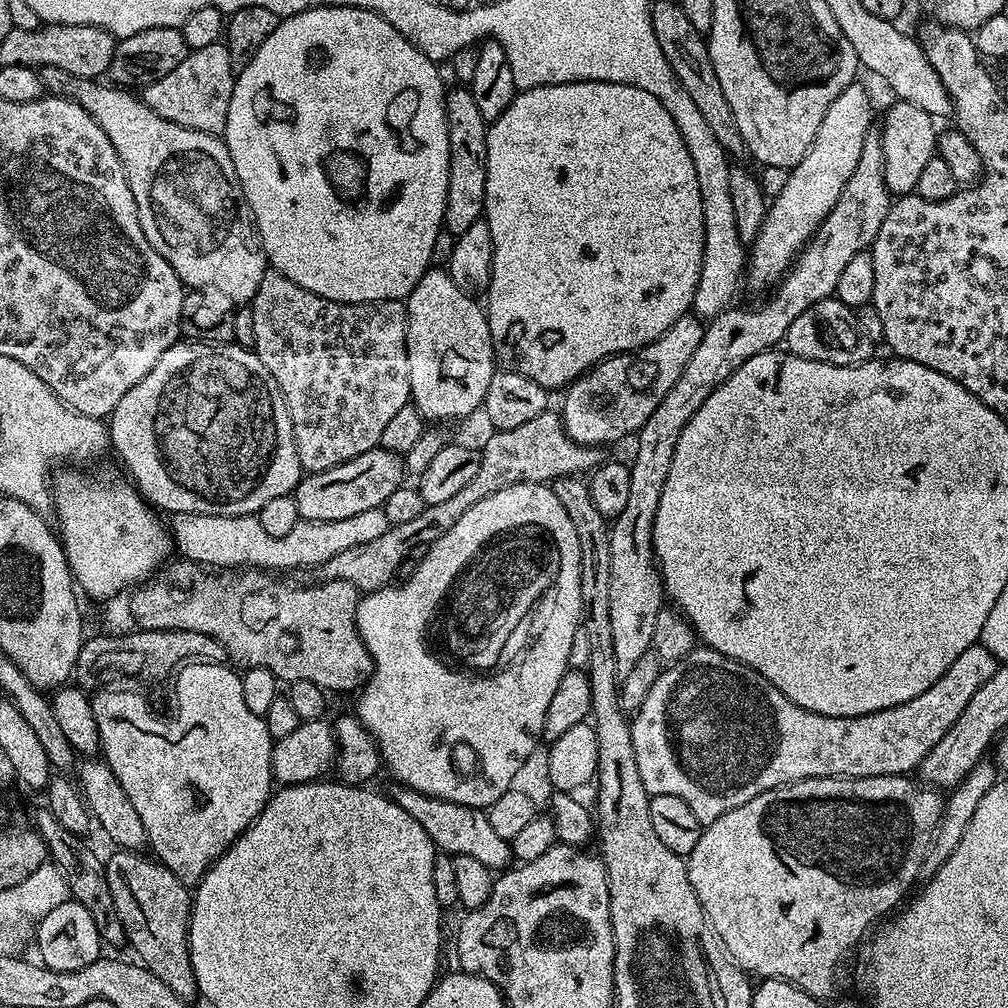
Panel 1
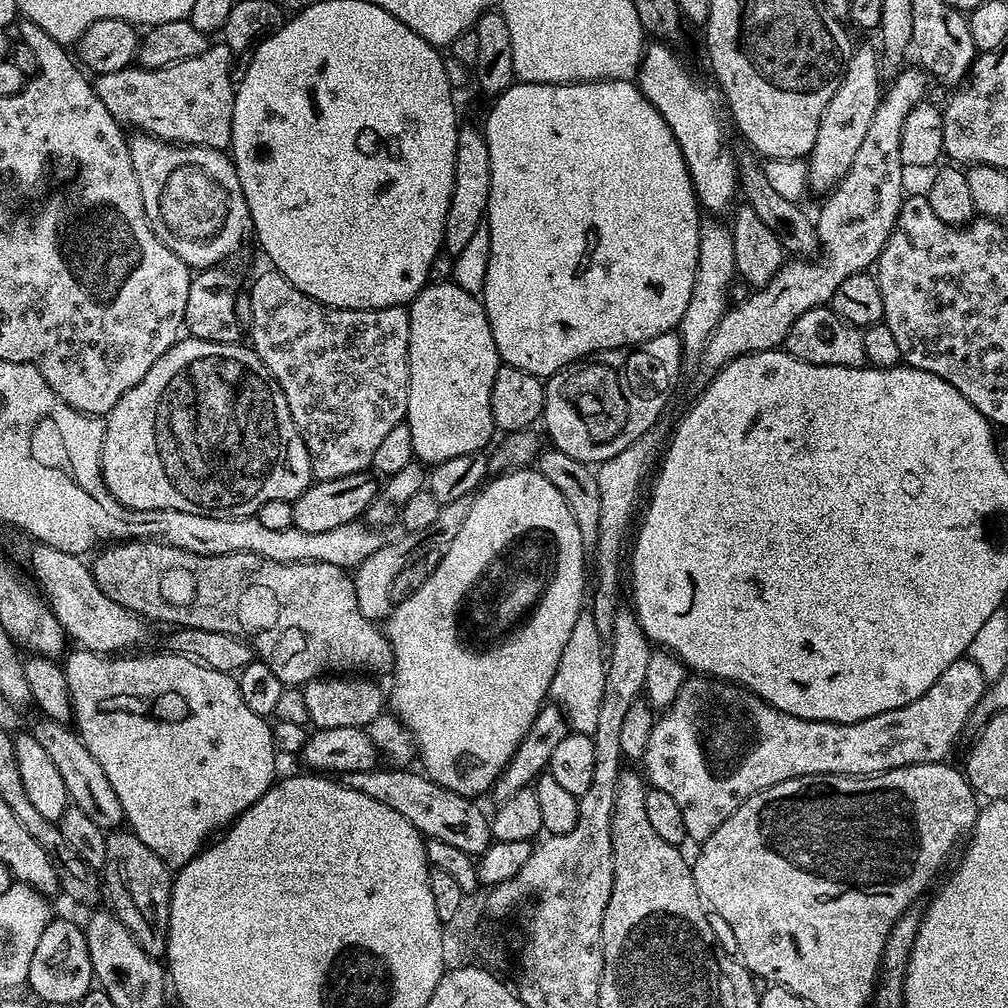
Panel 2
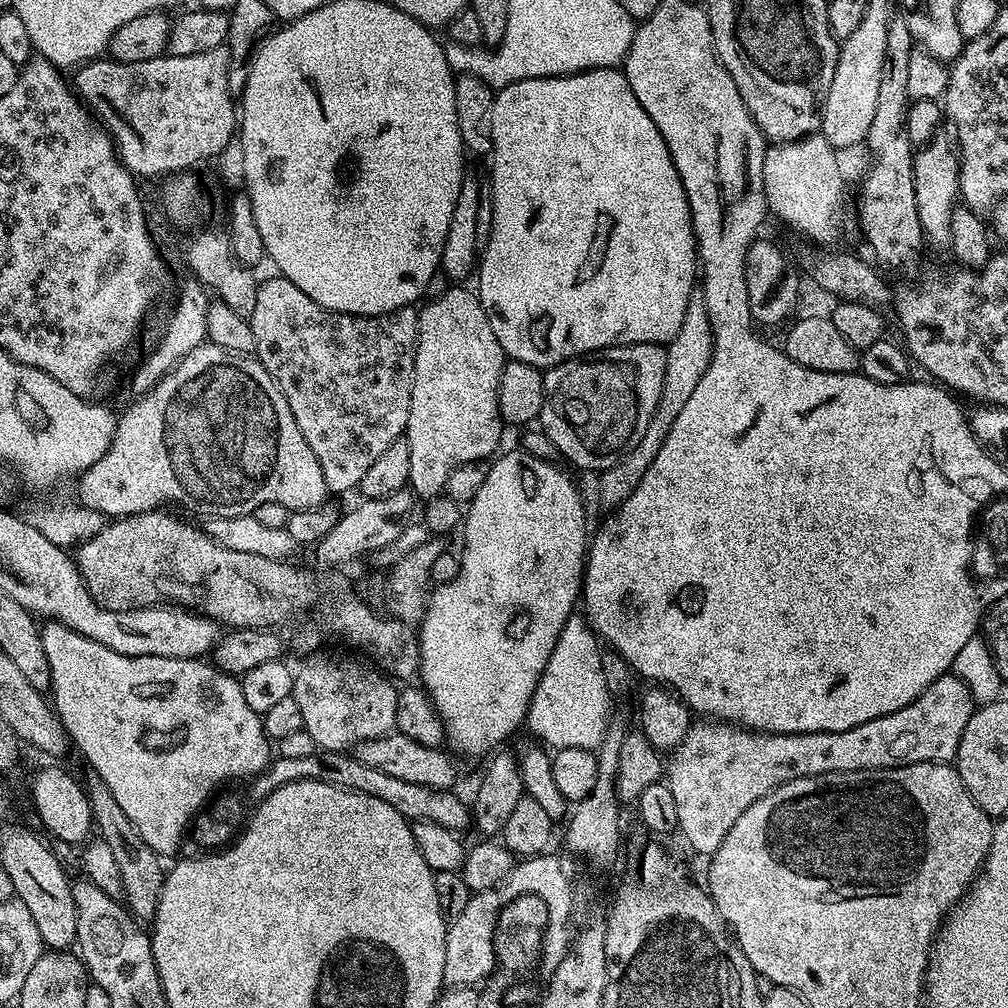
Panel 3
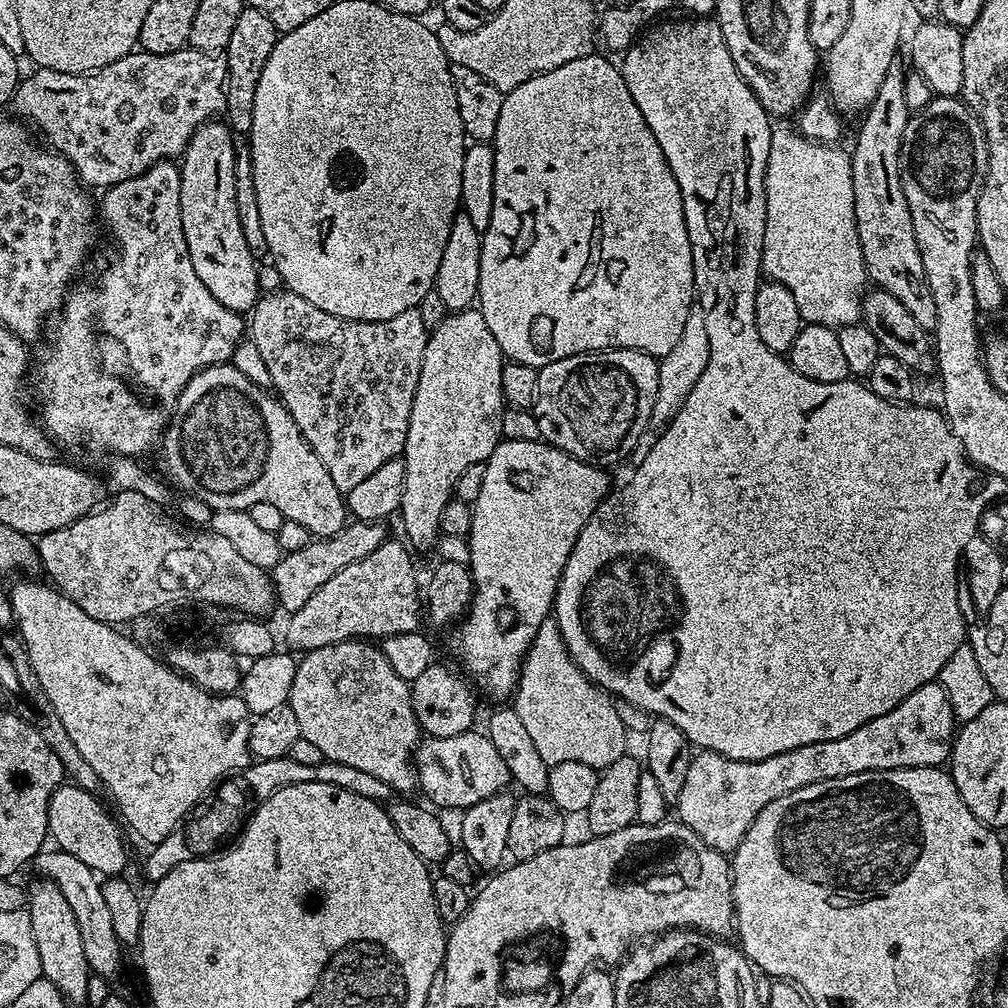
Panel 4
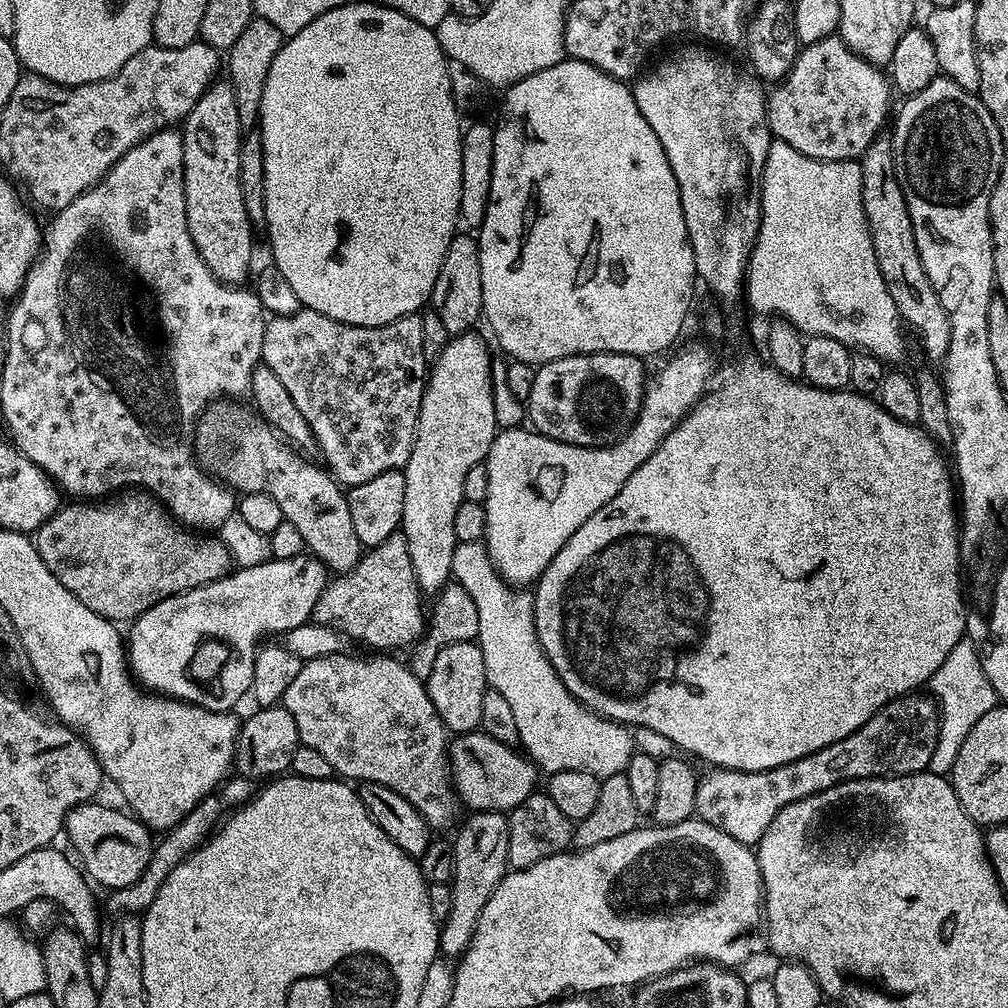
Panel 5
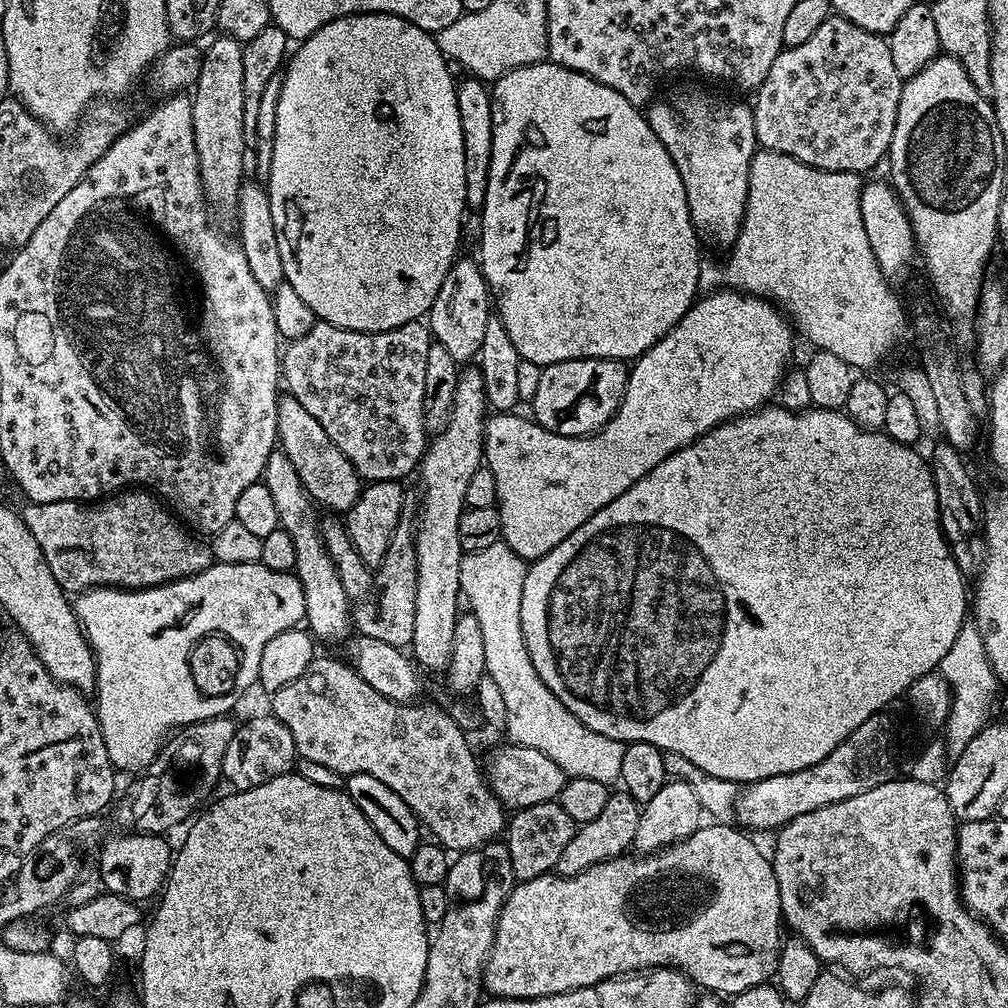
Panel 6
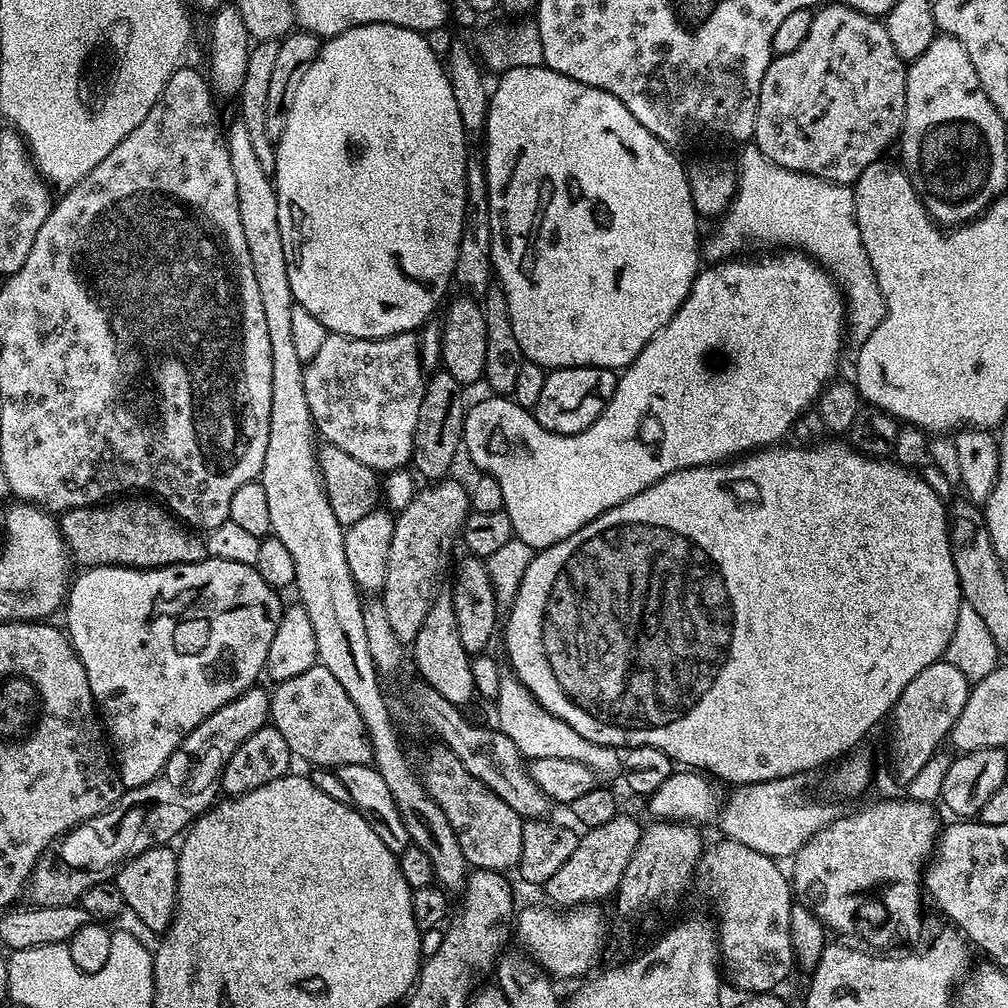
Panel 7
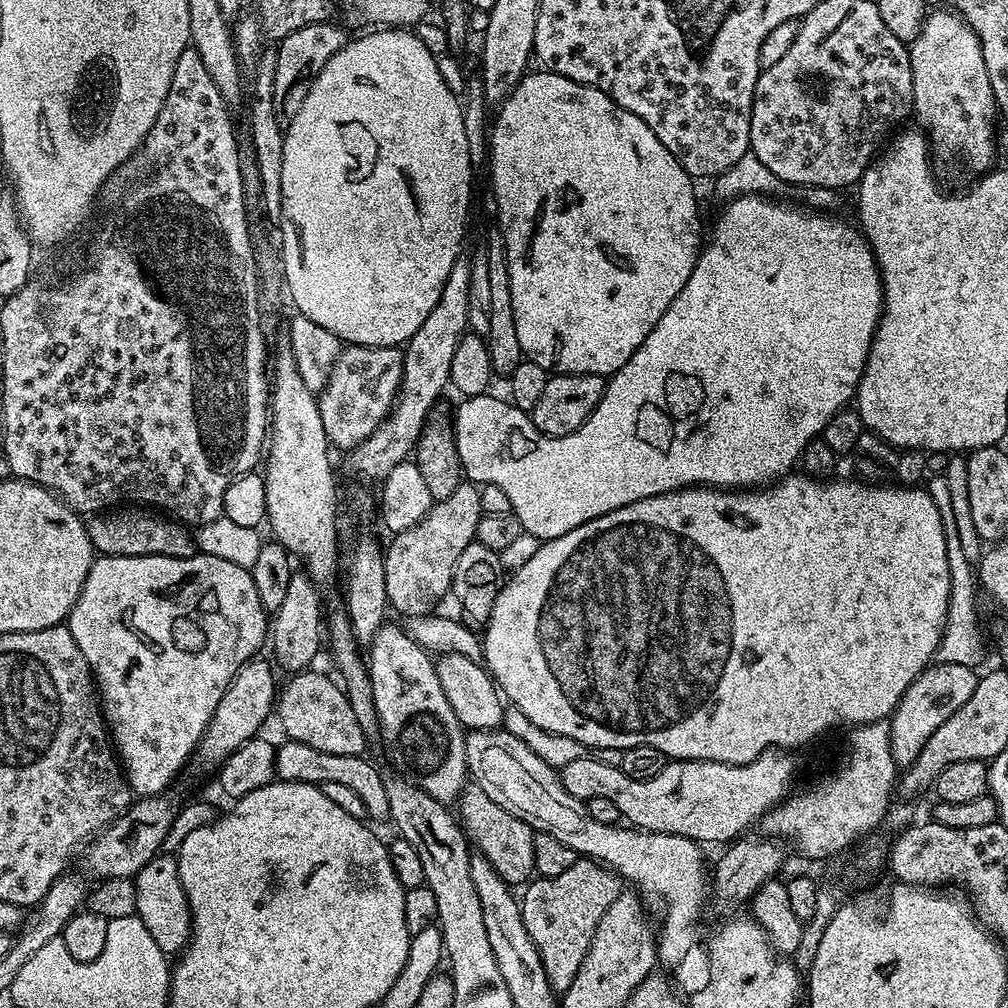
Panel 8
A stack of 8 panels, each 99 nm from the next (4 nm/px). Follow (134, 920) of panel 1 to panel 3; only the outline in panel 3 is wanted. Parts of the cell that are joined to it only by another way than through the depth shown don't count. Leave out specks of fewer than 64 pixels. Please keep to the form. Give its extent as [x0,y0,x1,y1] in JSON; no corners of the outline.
[82,768,166,921]

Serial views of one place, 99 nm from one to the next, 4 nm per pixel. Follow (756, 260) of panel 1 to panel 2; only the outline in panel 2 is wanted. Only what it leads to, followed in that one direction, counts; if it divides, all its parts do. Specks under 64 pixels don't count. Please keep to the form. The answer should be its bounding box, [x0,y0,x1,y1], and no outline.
[806,48,882,193]

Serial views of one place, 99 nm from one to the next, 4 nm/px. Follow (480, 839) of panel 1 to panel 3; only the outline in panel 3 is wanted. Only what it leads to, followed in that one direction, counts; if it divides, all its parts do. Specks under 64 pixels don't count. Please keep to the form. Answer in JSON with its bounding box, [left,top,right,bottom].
[247,750,472,833]

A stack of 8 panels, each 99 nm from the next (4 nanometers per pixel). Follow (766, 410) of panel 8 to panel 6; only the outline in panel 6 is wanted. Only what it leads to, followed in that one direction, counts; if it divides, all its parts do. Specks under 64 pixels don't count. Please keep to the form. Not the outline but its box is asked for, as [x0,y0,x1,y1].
[484,290,794,562]

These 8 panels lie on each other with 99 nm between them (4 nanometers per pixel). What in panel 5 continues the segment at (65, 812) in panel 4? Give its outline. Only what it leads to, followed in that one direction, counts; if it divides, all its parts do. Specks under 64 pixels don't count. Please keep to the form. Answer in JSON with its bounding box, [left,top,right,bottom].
[63,803,153,890]

